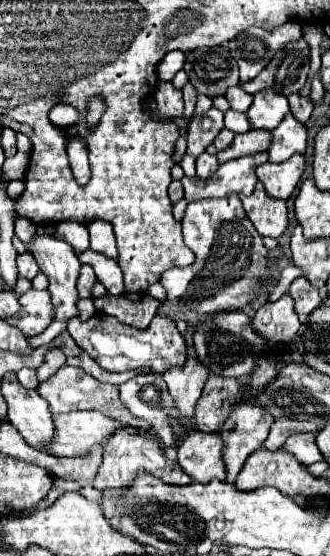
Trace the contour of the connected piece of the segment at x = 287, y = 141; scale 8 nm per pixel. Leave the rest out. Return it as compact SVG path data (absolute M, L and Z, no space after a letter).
M291 113L285 115L285 119L279 123L275 131L271 131L271 135L273 141L267 151L271 163L281 163L289 159L293 153L303 153L307 147L307 129Z

